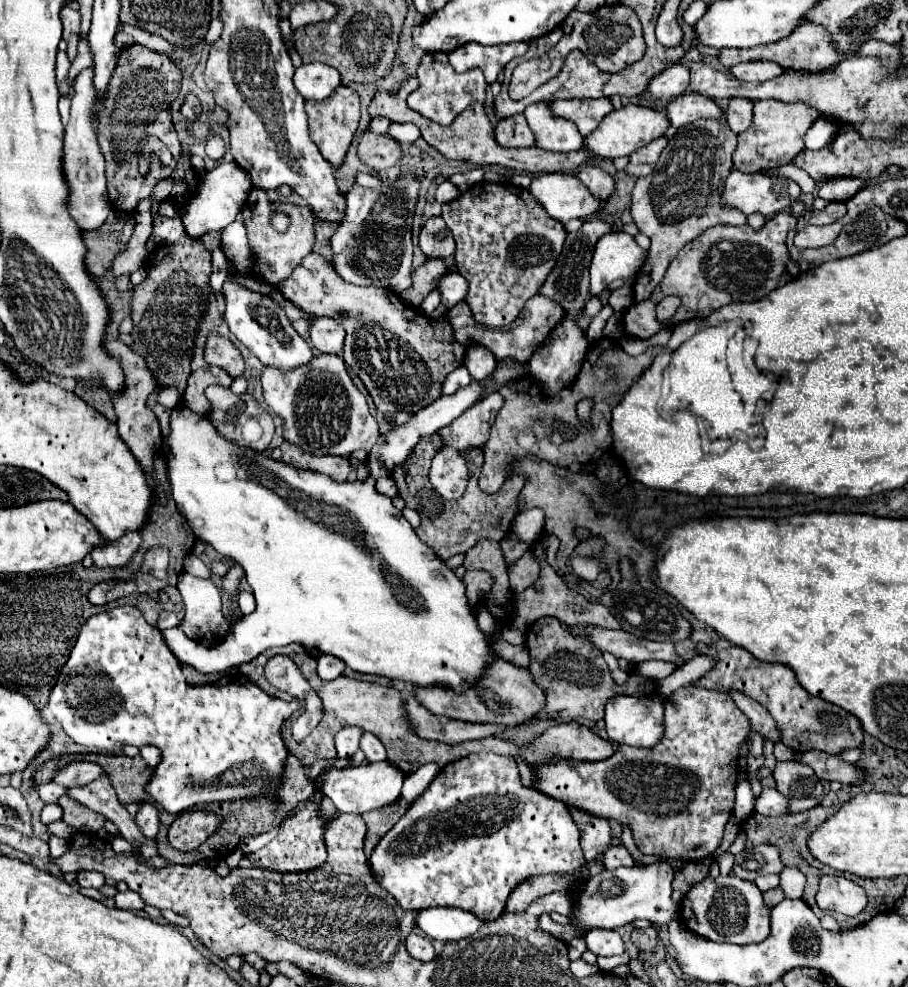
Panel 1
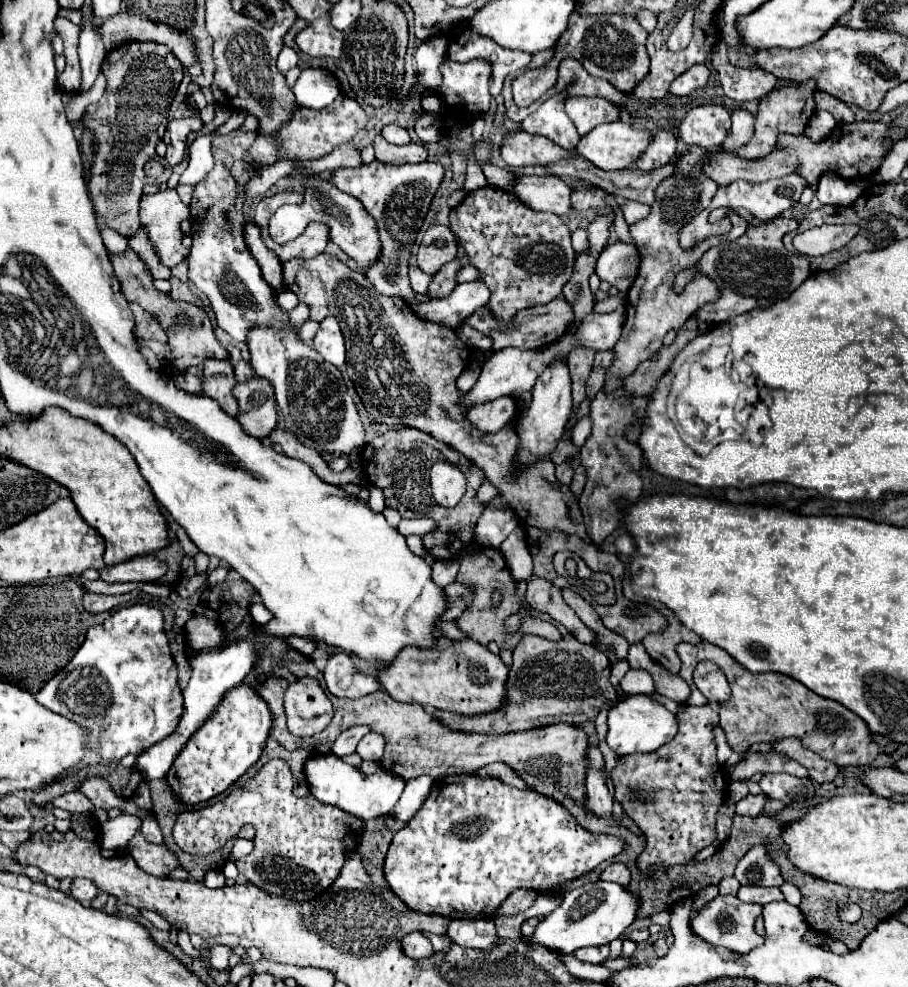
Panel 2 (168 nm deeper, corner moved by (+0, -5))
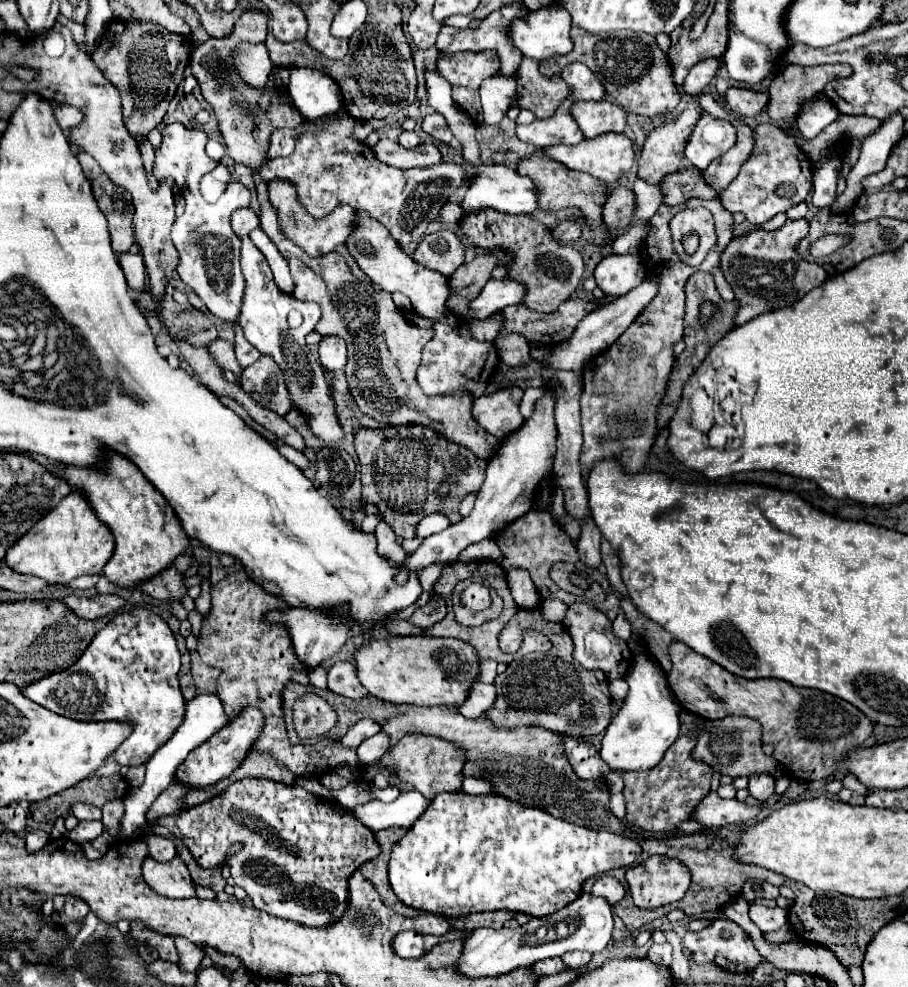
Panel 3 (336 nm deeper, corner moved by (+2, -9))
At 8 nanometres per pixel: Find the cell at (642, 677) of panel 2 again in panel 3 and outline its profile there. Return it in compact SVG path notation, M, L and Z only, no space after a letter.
M611 680L609 682L609 692L611 692L611 698L613 700L623 700L627 696L627 684L621 680Z

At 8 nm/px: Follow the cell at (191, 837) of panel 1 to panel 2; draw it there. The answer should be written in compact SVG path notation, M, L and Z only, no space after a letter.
M275 758L225 800L199 810L179 812L173 838L187 854L207 856L236 837L243 824L255 828L255 848L237 862L239 874L267 894L287 896L293 902L309 902L325 892L337 880L343 860L357 848L363 834L363 820L359 828L357 816L331 808L331 804L321 804L311 794L297 798L293 794L289 766L285 760Z

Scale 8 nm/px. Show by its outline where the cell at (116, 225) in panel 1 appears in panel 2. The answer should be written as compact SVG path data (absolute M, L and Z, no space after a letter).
M127 248L127 252L121 256L111 256L111 264L115 268L115 276L119 278L123 286L125 298L129 302L139 304L149 314L153 314L157 322L163 326L163 330L167 332L169 346L171 346L171 364L177 368L177 372L185 372L191 366L201 366L205 358L219 358L219 360L229 358L227 350L221 346L221 342L213 334L213 326L209 322L207 312L195 304L171 300L167 292L157 290L153 286L153 276L149 268L131 248Z

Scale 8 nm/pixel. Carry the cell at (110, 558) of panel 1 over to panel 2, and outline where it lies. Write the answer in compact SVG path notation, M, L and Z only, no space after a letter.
M137 556L133 560L107 566L101 574L101 580L113 582L157 582L167 574L167 564L155 556Z

